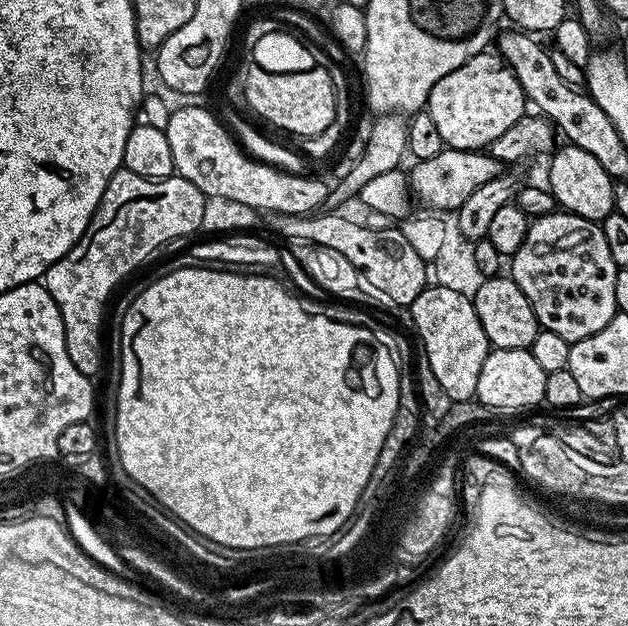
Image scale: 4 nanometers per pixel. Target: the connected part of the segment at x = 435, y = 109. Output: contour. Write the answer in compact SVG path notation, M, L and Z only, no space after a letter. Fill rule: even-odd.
M484 50L466 60L461 66L457 66L457 70L445 74L445 78L441 78L437 86L433 86L431 97L425 105L425 112L433 120L433 125L446 147L483 150L495 139L501 138L515 122L525 115L523 104L525 105L525 97L521 86L510 68L507 67L507 63L503 61L502 56L494 51Z

